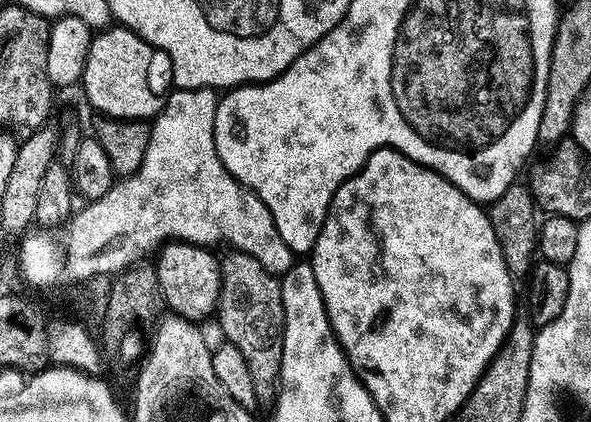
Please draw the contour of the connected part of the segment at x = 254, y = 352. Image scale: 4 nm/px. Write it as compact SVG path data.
M232 250L220 257L221 293L217 299L215 320L221 323L224 339L239 354L243 354L251 373L251 382L255 385L255 398L265 406L272 405L277 398L277 386L281 378L283 362L283 294L280 279L268 272L251 254Z

